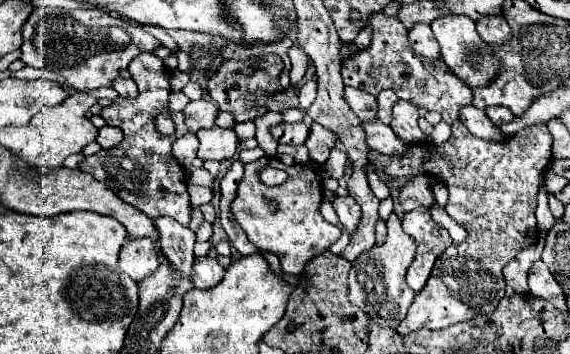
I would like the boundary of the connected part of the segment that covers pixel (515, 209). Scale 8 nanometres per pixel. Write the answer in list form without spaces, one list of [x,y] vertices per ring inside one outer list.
[[[456,121],[451,125],[452,134],[445,143],[435,145],[433,141],[421,141],[407,147],[403,155],[383,155],[377,151],[369,151],[369,165],[377,173],[385,173],[389,177],[411,177],[415,173],[431,175],[437,181],[445,183],[449,191],[449,203],[445,211],[467,231],[467,239],[463,243],[451,243],[439,257],[431,271],[431,277],[423,291],[415,295],[415,301],[409,307],[407,317],[396,328],[402,337],[417,329],[445,329],[459,321],[469,321],[477,315],[489,315],[497,309],[499,301],[505,297],[505,281],[503,267],[525,247],[531,247],[539,239],[535,209],[537,209],[537,193],[541,187],[541,175],[549,169],[553,161],[551,145],[553,137],[547,123],[537,123],[521,129],[519,133],[507,137],[505,141],[485,141],[477,139],[462,124]]]

